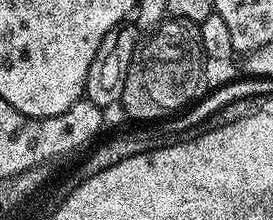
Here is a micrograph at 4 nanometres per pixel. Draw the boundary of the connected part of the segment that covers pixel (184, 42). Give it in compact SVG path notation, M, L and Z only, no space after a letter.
M181 17L165 19L137 44L126 71L119 108L136 121L160 121L179 114L197 100L204 81L206 58L200 42L200 27Z

